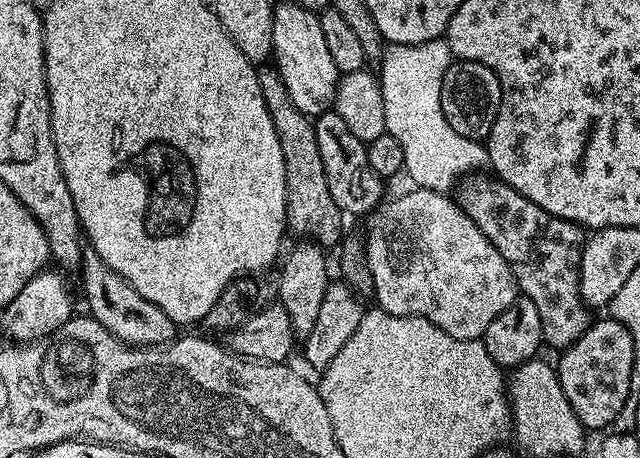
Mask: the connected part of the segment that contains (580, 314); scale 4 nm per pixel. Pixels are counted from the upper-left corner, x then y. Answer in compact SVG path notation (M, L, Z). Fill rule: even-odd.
M469 180L459 190L461 193L460 197L458 196L458 204L465 215L480 228L482 235L490 239L490 243L500 252L502 259L506 259L506 263L516 276L519 292L538 307L538 315L542 315L545 342L549 346L552 344L556 351L563 351L575 343L590 326L590 310L580 298L580 256L584 251L585 230L570 221L562 221L542 211L542 207L530 203L530 199L514 191L514 187L510 187L504 181L491 180Z

